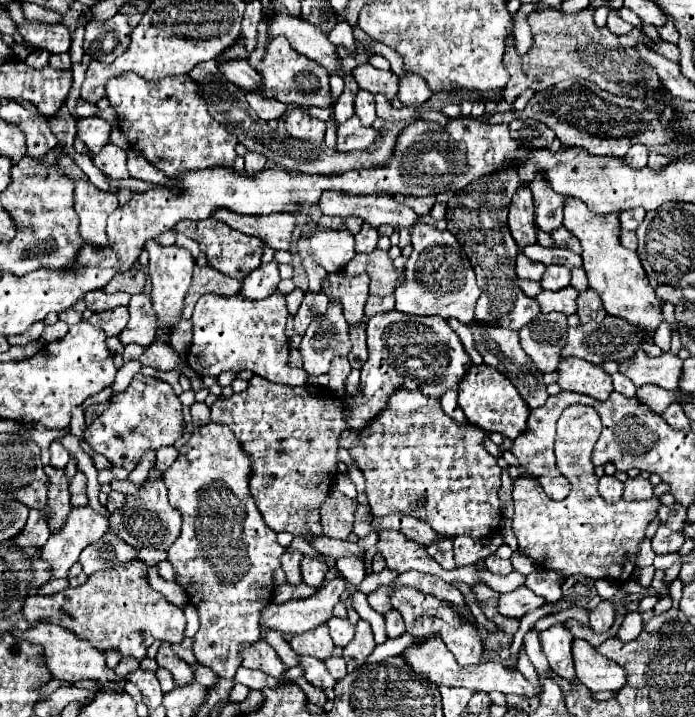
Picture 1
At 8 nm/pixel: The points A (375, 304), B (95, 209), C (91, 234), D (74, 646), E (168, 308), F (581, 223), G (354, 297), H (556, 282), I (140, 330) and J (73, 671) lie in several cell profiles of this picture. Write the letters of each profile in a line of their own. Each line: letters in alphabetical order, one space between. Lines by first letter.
A
B C
D J
E
F
G
H
I

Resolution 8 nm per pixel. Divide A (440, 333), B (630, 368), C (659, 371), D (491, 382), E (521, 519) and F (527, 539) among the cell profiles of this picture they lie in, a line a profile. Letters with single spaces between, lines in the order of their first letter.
A
B C
D
E F

